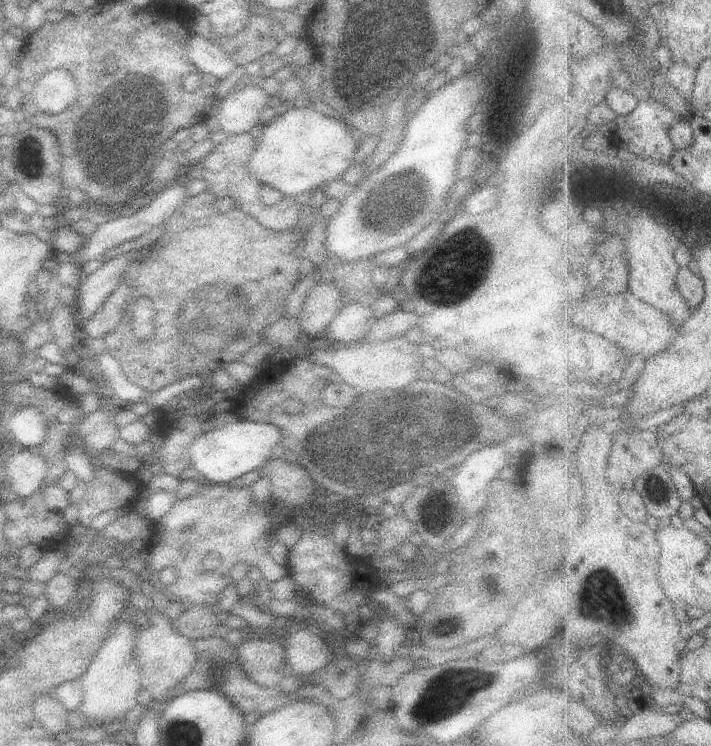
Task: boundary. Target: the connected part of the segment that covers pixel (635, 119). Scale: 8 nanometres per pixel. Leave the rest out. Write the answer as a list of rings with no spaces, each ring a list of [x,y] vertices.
[[[643,99],[639,102],[636,114],[630,116],[632,118],[624,118],[624,122],[620,122],[622,146],[628,144],[628,150],[636,150],[636,156],[670,163],[671,158],[679,151],[671,137],[672,127],[680,120],[679,114],[668,109],[665,103]]]

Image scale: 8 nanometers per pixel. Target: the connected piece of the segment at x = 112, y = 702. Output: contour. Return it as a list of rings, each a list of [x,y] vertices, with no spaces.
[[[120,622],[114,634],[110,634],[96,654],[94,662],[90,664],[88,672],[80,678],[84,688],[84,700],[80,706],[80,712],[88,718],[90,724],[110,724],[112,720],[126,718],[128,712],[138,704],[138,692],[140,692],[140,668],[132,656],[136,640],[136,630],[130,622]]]

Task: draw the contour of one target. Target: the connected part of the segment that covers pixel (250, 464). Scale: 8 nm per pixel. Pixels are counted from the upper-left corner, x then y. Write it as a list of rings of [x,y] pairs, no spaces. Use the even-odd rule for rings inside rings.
[[[241,416],[238,422],[208,426],[189,448],[191,466],[211,484],[228,484],[261,468],[281,451],[281,430],[274,424],[250,422]]]

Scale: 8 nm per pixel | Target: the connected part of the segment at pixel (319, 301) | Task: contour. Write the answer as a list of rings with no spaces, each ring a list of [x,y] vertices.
[[[320,282],[309,290],[298,318],[304,336],[316,338],[326,332],[330,322],[342,310],[342,298],[336,286]]]

